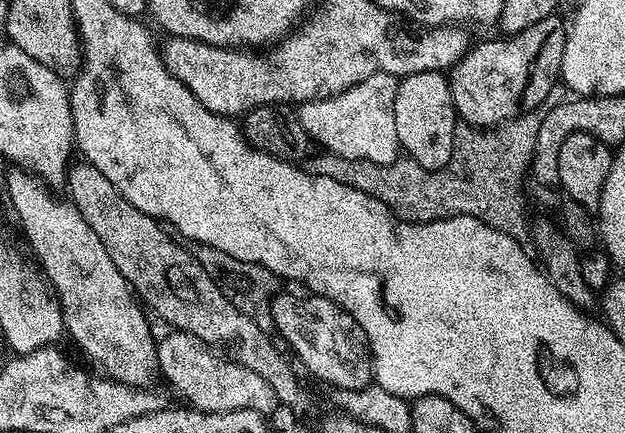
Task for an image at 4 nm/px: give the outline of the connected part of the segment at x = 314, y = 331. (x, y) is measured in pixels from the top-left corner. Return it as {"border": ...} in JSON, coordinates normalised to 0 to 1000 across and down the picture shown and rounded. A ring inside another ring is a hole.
{"border":[[[446,677],[432,693],[434,744],[438,760],[446,762],[445,781],[459,783],[474,824],[501,873],[530,894],[544,894],[544,905],[576,903],[581,894],[595,891],[594,806],[571,741],[565,741],[562,725],[541,700],[518,691],[515,681],[493,679],[490,688],[478,700],[475,684]]]}

